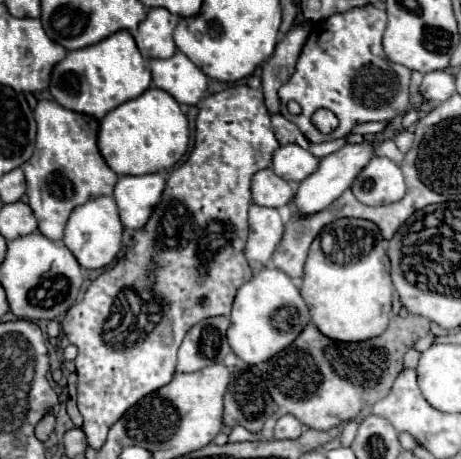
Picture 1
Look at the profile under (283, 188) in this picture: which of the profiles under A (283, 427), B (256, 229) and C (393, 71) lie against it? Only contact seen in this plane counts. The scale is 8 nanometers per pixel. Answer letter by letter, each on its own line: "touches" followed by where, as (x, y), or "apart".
A: apart
B: touches (266, 206)
C: apart

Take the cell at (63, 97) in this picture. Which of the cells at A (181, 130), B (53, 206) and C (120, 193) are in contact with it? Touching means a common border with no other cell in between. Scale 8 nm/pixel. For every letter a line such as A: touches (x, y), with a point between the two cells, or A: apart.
A: touches (125, 101)
B: touches (74, 110)
C: apart

